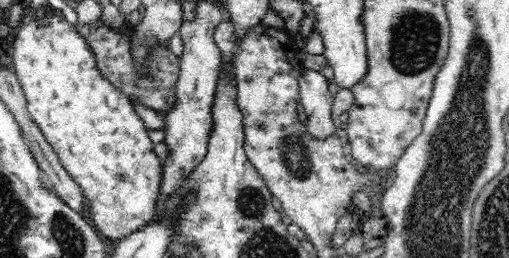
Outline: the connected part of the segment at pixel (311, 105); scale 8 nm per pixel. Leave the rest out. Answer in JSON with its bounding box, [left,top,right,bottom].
[299,69,337,141]

